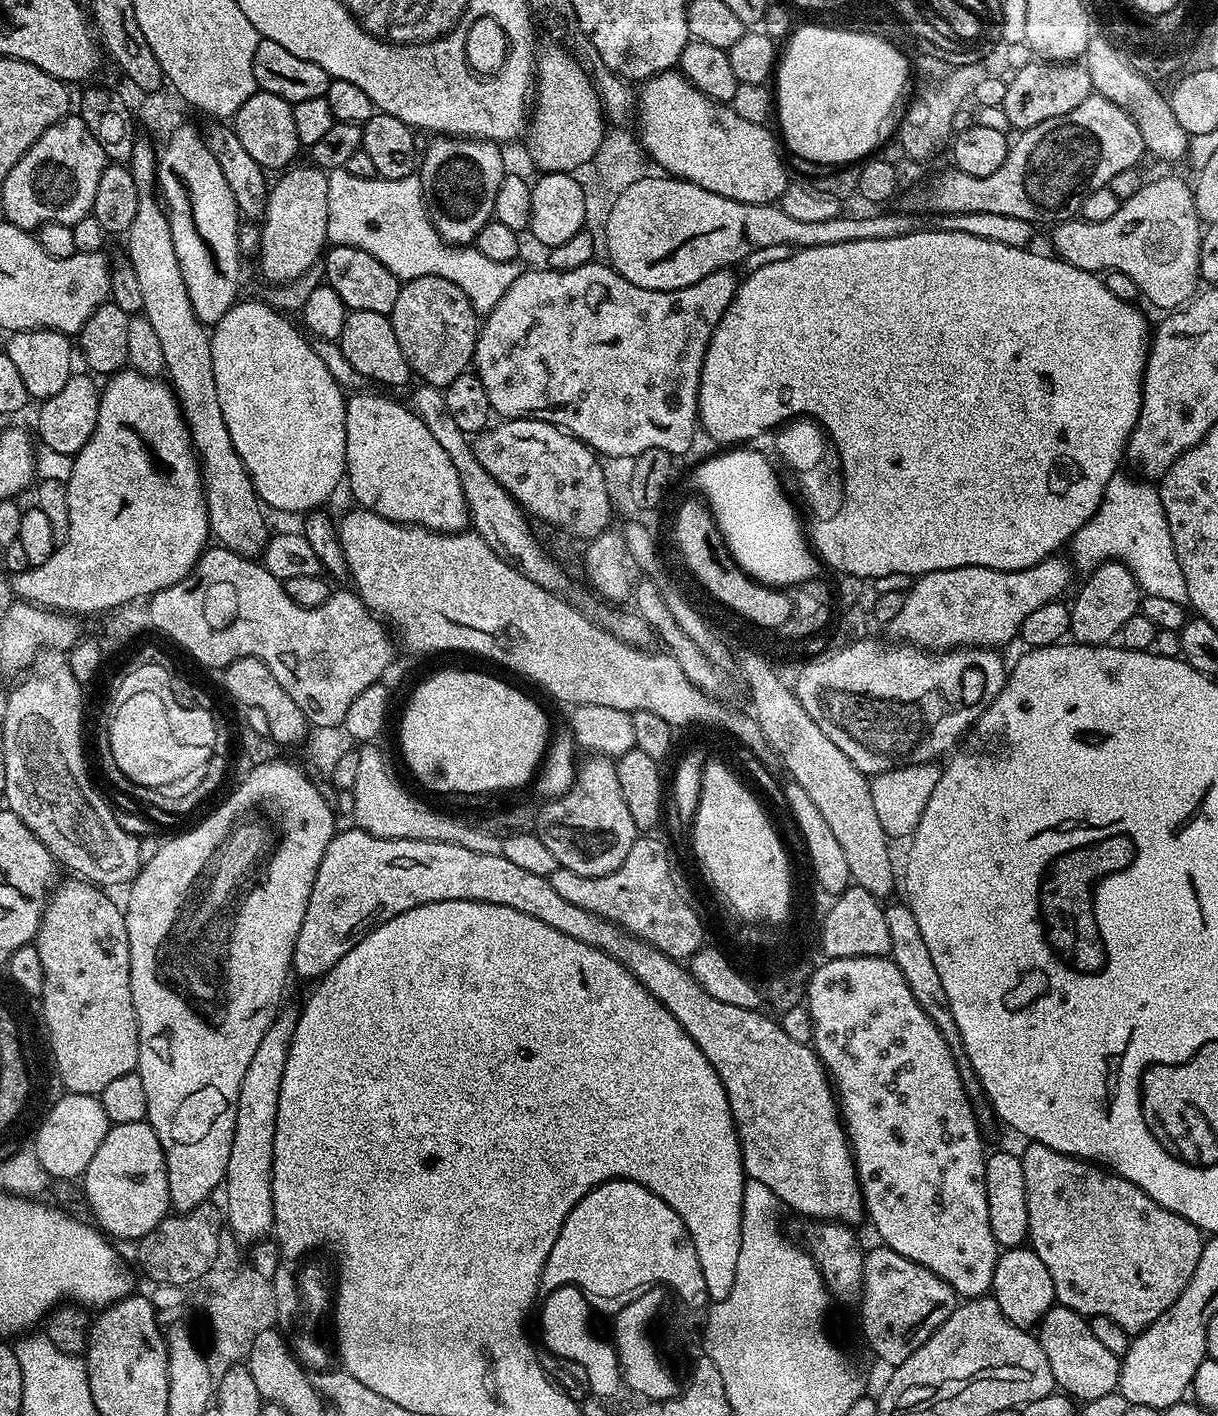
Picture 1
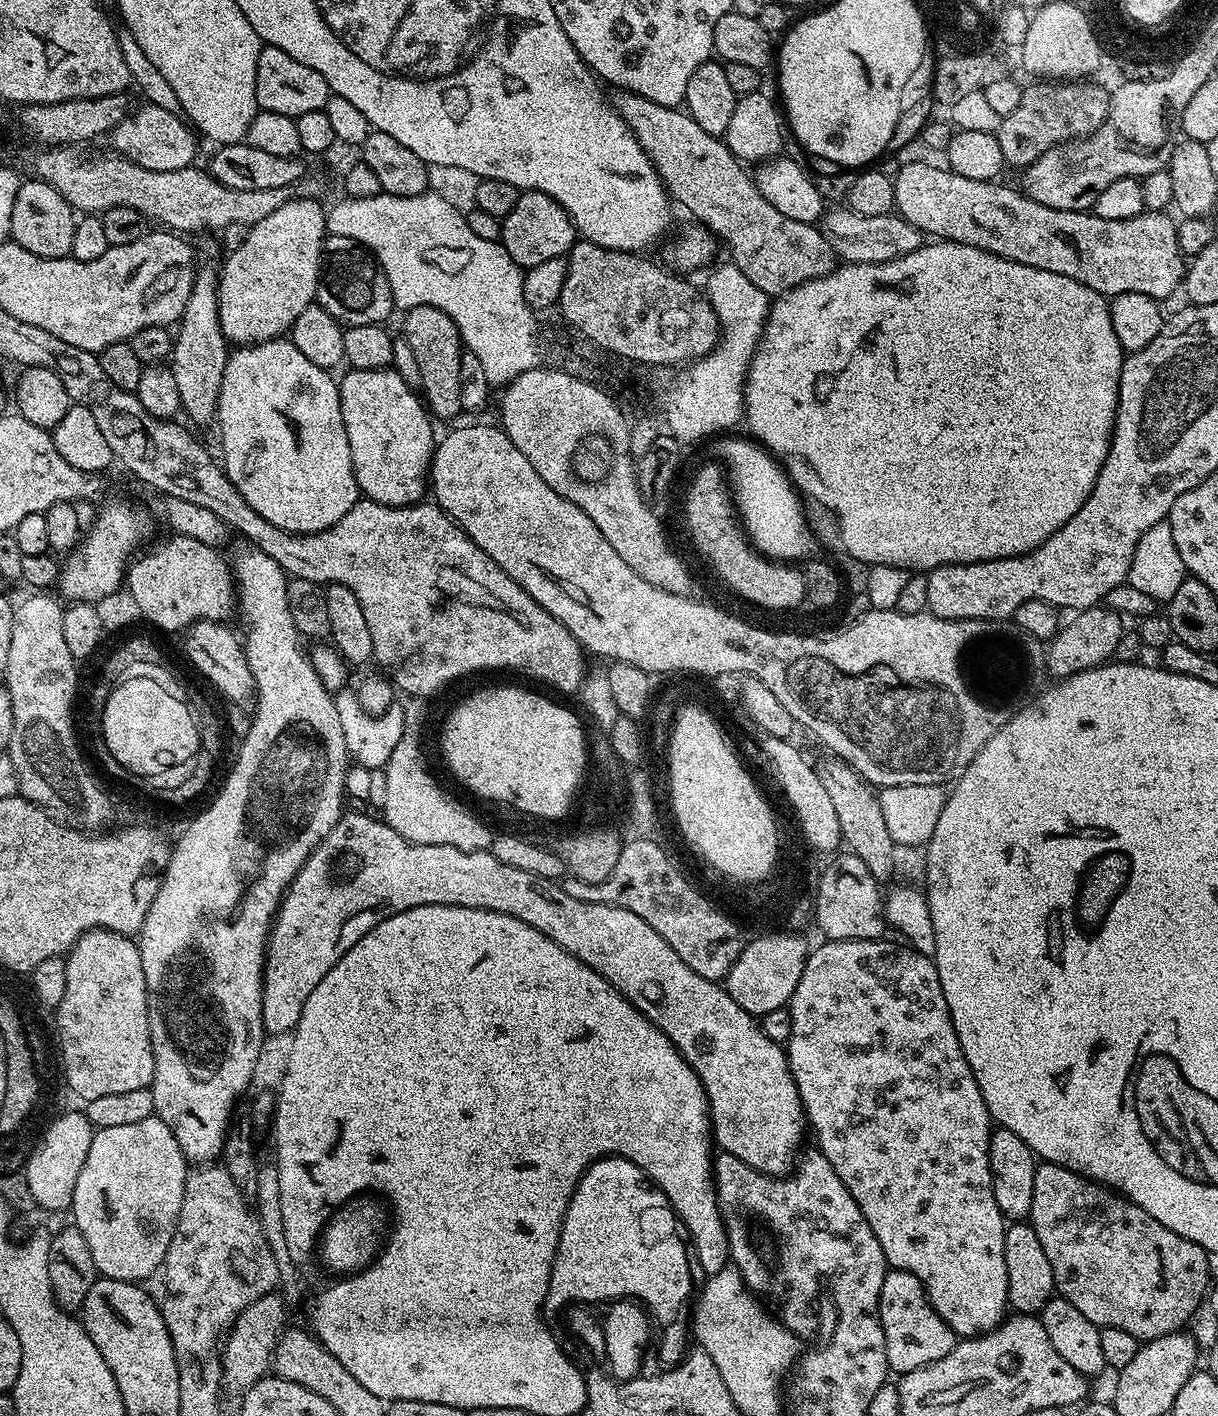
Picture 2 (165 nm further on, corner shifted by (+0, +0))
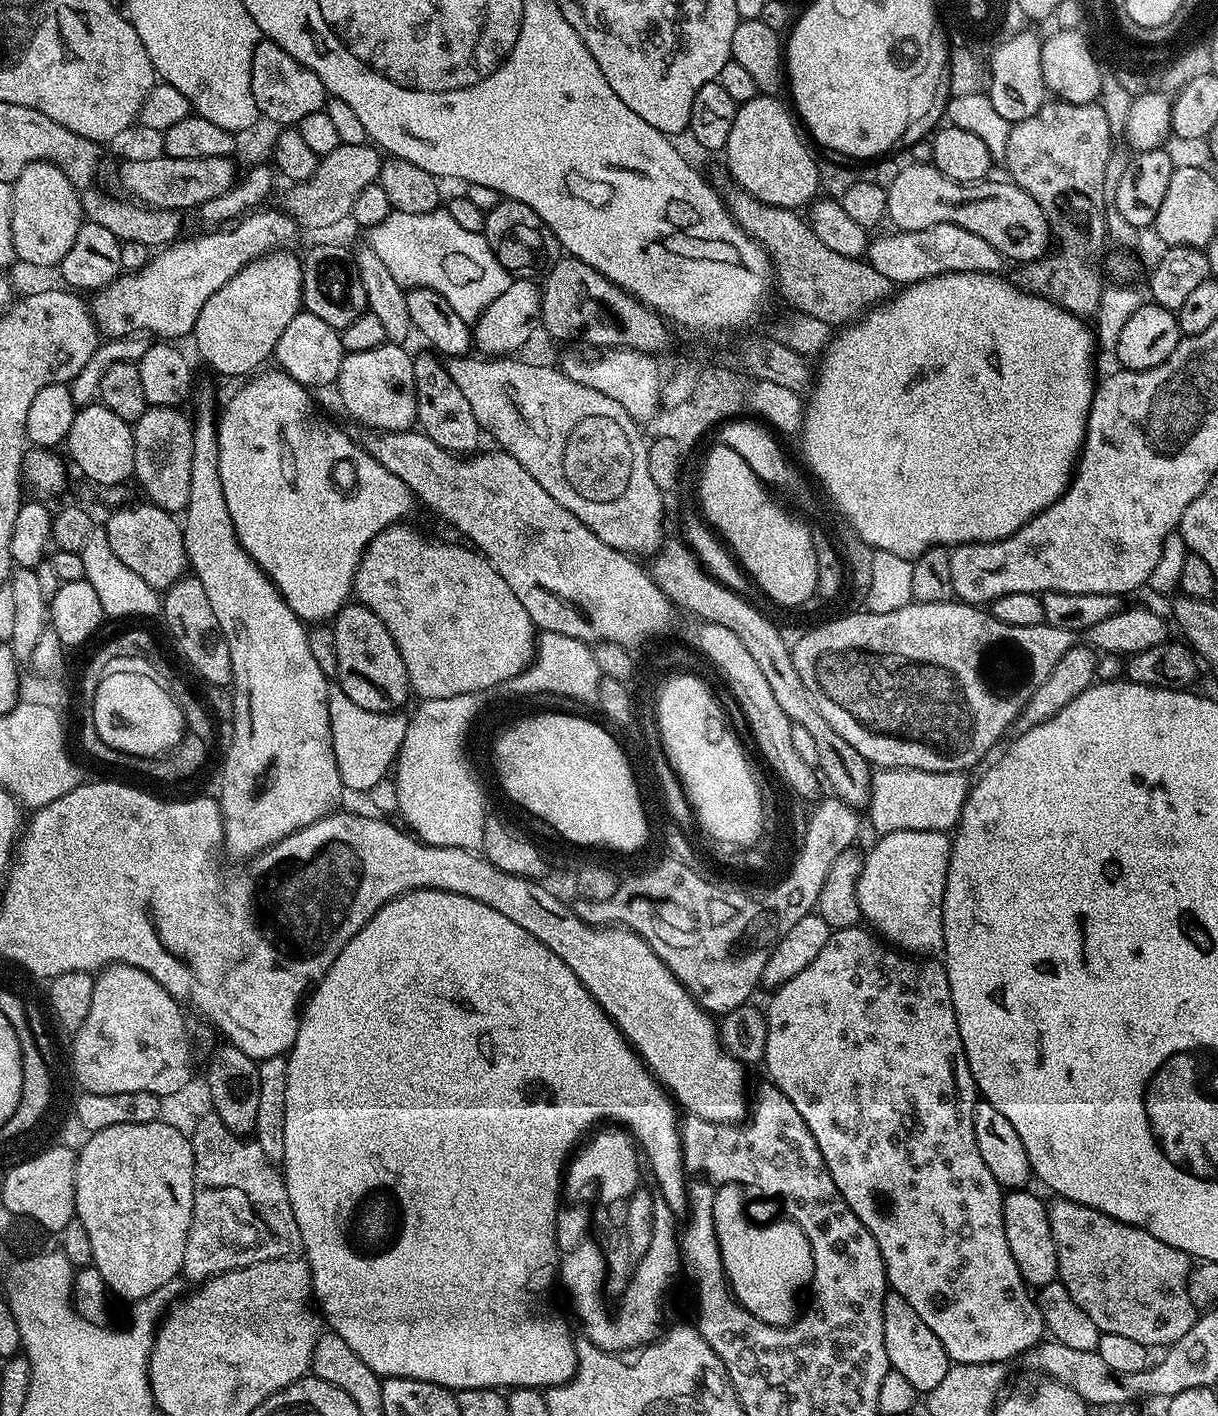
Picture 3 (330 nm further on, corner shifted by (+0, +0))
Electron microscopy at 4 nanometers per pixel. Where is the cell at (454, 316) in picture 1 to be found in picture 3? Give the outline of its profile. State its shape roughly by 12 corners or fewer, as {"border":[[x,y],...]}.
{"border":[[412,362],[417,417],[442,450],[475,453],[482,429],[447,363]]}

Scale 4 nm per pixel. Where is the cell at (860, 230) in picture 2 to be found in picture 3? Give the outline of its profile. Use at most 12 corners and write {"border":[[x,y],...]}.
{"border":[[953,224],[871,237],[894,286],[947,272],[999,273],[986,238]]}

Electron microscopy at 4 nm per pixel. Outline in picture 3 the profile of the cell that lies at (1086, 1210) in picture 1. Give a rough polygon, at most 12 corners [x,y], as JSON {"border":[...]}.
{"border":[[1048,1204],[1058,1280],[1102,1334],[1178,1342],[1190,1257],[1090,1206]]}

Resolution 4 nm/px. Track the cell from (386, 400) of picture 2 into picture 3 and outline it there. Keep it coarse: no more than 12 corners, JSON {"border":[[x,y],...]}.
{"border":[[350,352],[335,391],[377,432],[417,423],[413,357]]}

